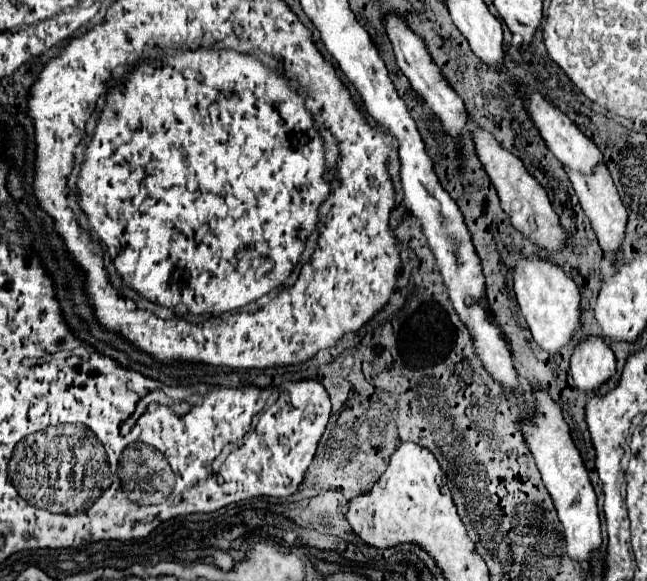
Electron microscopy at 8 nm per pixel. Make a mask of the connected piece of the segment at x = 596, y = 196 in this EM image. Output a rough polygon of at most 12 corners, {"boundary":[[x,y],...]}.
{"boundary":[[606,165],[566,169],[602,251],[622,249],[628,213]]}

